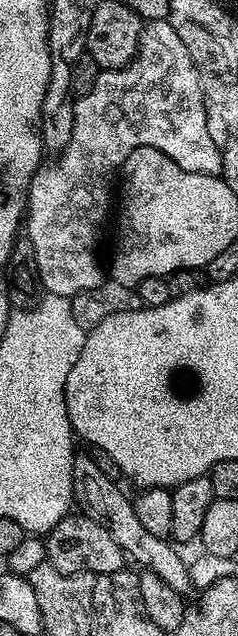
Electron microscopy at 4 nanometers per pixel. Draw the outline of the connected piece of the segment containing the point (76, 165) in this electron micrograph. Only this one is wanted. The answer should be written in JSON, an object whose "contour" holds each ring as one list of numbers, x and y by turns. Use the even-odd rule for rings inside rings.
{"contour":[[168,19,151,20,142,27,137,57,125,68,98,71,97,81,88,90,77,96,74,110,74,130,69,144,60,153,57,165,48,172,45,166,38,168,29,194,27,209,27,232,33,247,32,263,37,266,42,289,51,296,78,296,83,290,95,290,107,279,107,268,101,265,101,235,109,212,105,208,93,208,104,196,113,192,113,179,117,171,124,169,129,156,137,148,151,146,175,162,184,162,189,169,198,169,204,176,221,176,221,149,207,130,205,95,183,38]]}

